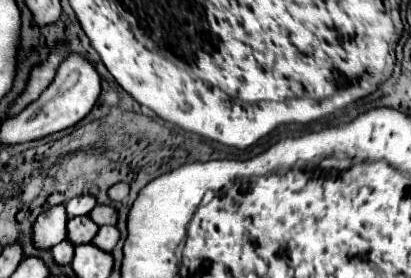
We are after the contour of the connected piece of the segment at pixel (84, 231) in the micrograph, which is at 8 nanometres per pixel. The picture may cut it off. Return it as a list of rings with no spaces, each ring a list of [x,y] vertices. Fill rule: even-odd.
[[[76,216],[68,220],[68,240],[74,244],[88,244],[96,236],[98,226],[92,224],[90,216]]]

